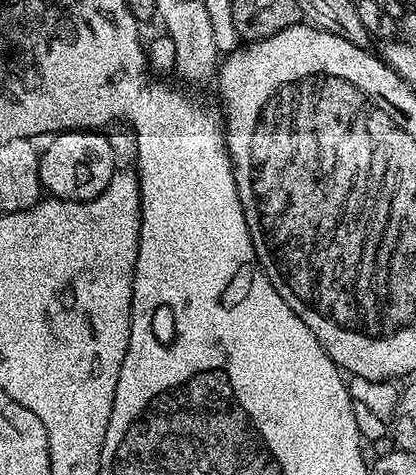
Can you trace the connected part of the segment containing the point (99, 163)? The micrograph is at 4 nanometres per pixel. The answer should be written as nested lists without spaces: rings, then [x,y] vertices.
[[[87,130],[84,132],[60,132],[49,141],[47,148],[41,149],[38,157],[38,177],[43,189],[51,197],[59,200],[94,200],[112,182],[116,171],[114,165],[114,148],[110,140],[98,130]]]

